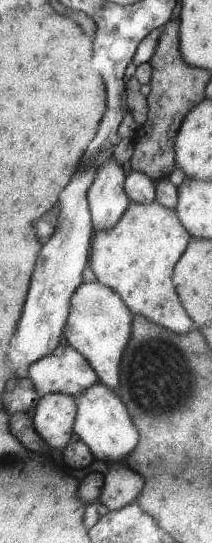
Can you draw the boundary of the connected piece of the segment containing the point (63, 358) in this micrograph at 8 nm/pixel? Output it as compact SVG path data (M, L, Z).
M67 343L58 345L49 355L36 359L29 364L27 378L39 397L55 392L73 396L82 389L88 388L93 382L99 382L96 373L91 369L87 360Z

